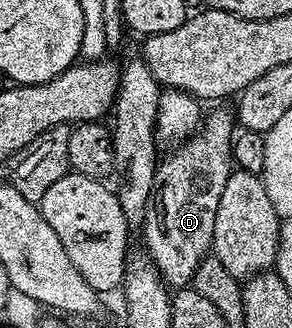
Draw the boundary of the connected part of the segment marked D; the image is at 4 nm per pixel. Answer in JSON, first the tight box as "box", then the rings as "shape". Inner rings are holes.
{"box":[143,106,237,289],"shape":[[[226,106],[216,107],[216,111],[202,116],[199,127],[187,139],[158,160],[151,198],[143,215],[145,254],[171,289],[188,286],[197,265],[211,251],[217,204],[233,170],[231,145],[237,134],[237,119],[223,108]]]}

